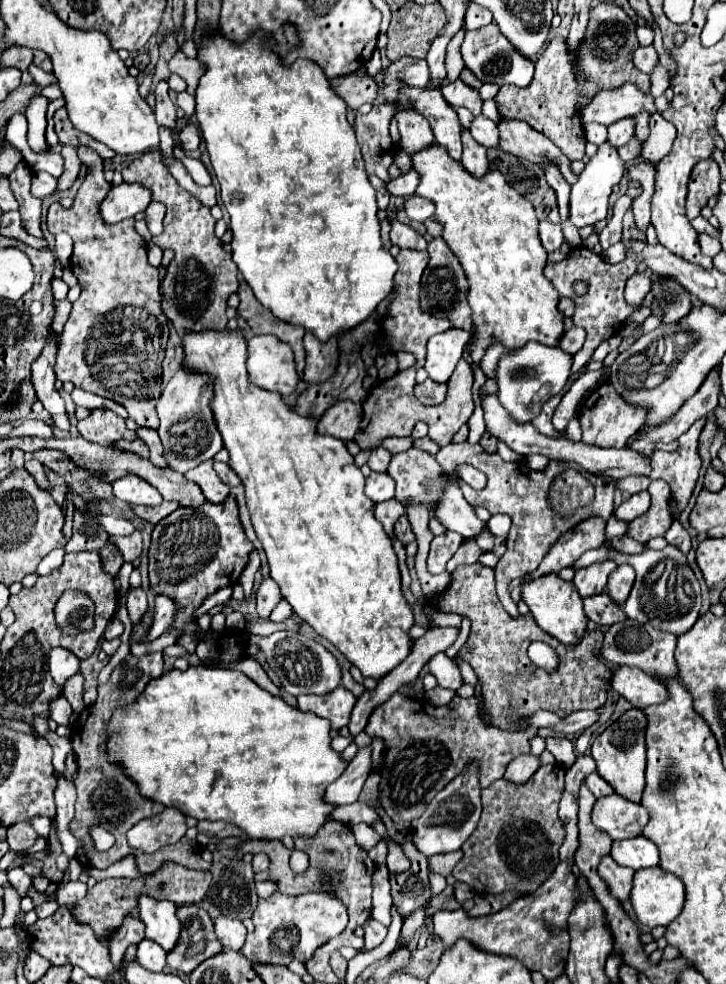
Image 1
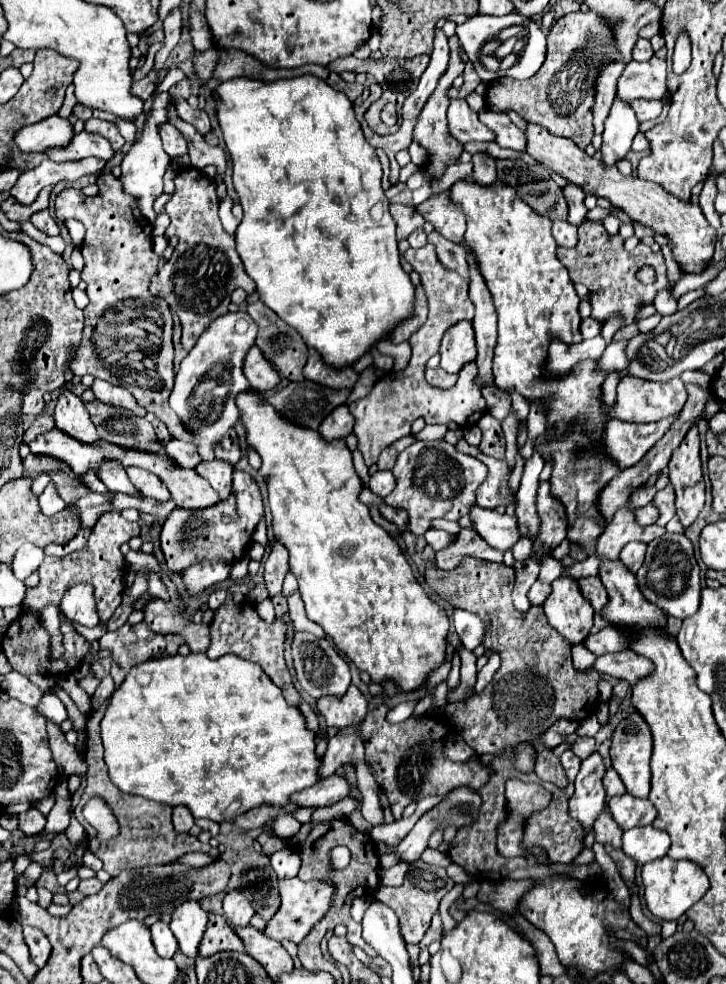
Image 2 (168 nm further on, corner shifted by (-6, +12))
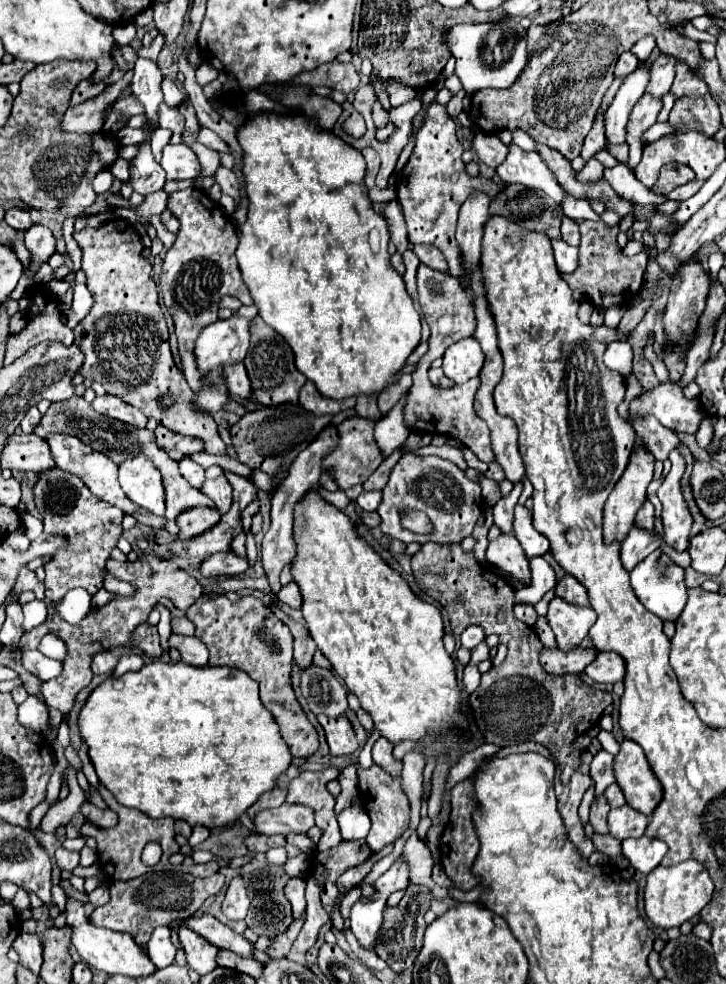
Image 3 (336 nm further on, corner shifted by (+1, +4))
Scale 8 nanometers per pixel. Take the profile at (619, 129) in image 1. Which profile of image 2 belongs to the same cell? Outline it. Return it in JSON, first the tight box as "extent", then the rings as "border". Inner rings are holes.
{"extent":[631,99,661,121],"border":[[[637,99],[631,103],[631,109],[635,111],[637,119],[649,121],[649,119],[657,119],[661,115],[661,101],[645,101],[645,99]]]}

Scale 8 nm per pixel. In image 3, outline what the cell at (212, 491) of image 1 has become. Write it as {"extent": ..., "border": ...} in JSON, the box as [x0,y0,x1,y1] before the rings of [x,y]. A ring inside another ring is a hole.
{"extent":[202,475,232,513],"border":[[[220,475],[218,479],[208,479],[202,487],[202,493],[208,495],[220,513],[228,513],[230,505],[232,505],[232,485],[228,483],[228,479],[224,475]]]}

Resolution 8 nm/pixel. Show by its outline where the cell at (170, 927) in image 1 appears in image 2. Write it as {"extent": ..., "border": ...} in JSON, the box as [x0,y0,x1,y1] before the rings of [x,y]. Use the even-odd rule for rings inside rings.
{"extent":[171,901,207,957],"border":[[[185,901],[171,913],[171,931],[179,943],[179,949],[187,957],[197,957],[199,941],[205,933],[207,911],[197,901]]]}

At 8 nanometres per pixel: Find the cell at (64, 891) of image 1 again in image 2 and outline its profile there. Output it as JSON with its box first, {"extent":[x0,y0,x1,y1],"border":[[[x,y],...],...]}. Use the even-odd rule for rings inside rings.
{"extent":[77,877,103,895],"border":[[[93,877],[93,879],[83,879],[83,881],[79,883],[77,891],[83,893],[83,895],[93,895],[93,893],[97,893],[97,891],[101,889],[101,885],[103,885],[103,883],[101,883],[97,877]]]}

